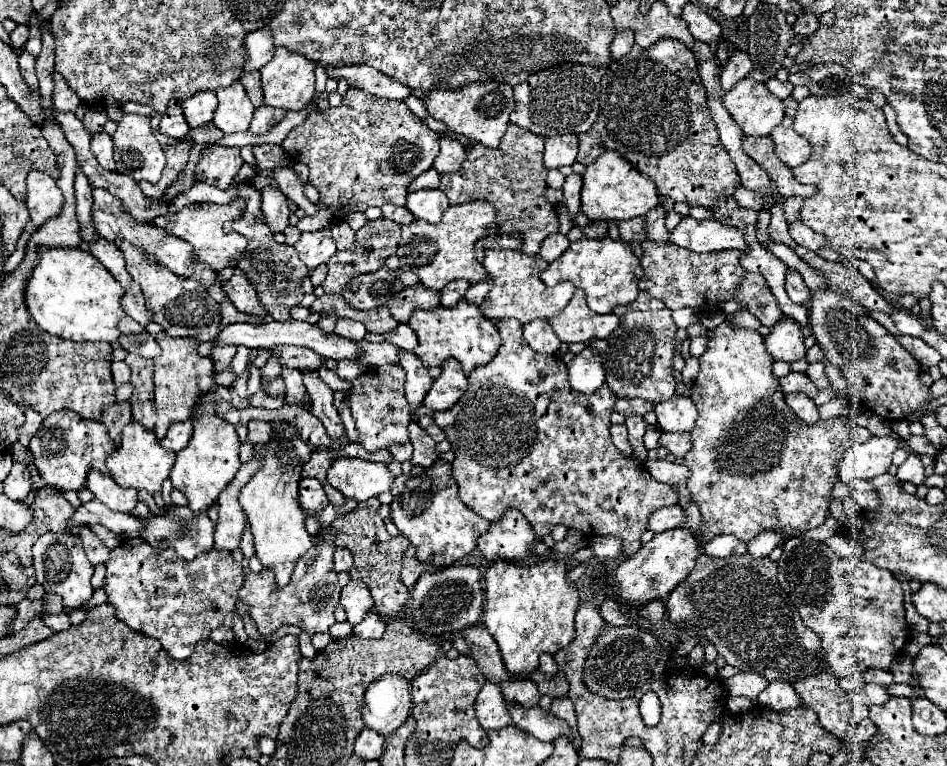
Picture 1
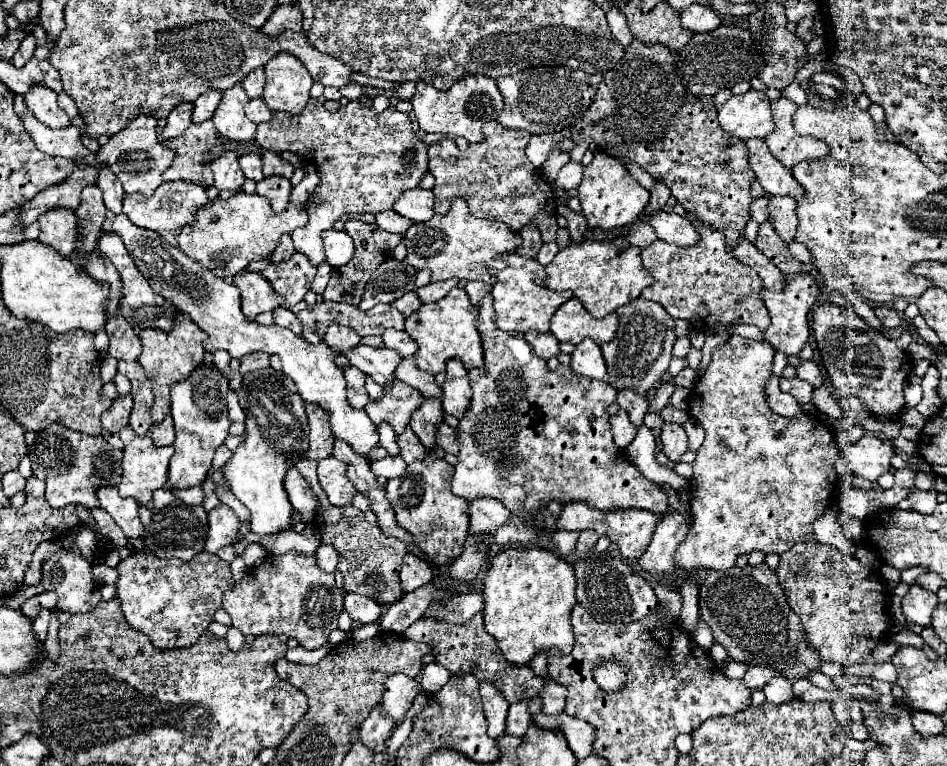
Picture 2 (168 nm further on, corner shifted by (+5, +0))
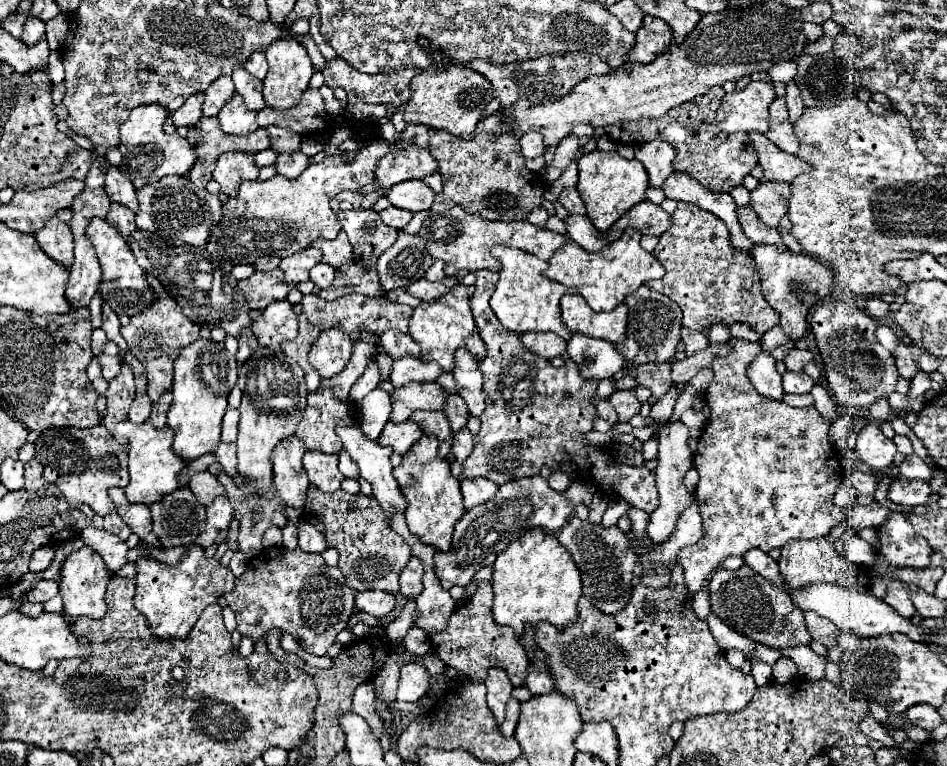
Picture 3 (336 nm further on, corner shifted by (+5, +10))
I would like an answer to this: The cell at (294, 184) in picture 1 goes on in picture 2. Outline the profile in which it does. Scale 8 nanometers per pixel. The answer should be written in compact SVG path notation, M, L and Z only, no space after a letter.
M264 150L262 152L262 160L264 160L264 174L284 174L284 178L290 178L294 172L294 166L286 160L282 160L282 156L274 150Z

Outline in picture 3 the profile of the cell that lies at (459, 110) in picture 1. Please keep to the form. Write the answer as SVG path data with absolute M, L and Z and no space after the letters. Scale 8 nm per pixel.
M440 66L438 70L420 72L410 80L410 102L404 112L404 120L412 124L424 124L434 130L448 130L454 136L472 134L476 124L484 116L486 106L494 100L492 84L480 72L466 66Z

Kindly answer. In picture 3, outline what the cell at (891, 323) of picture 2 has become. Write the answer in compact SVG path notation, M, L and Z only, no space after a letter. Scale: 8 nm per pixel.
M872 298L872 300L868 300L866 312L868 312L868 316L872 316L872 318L886 318L888 312L890 312L890 304L886 304L886 302L880 300L880 298Z

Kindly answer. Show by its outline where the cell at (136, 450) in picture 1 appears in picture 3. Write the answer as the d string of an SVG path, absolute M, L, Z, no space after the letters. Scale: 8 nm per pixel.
M124 420L116 428L118 434L124 434L128 438L128 470L130 470L130 482L124 488L124 494L130 502L136 504L146 504L150 506L152 502L158 502L164 494L170 494L178 488L178 474L186 466L184 460L180 460L172 452L172 440L174 432L172 428L160 428L156 430L150 422L144 424L132 424L130 420Z

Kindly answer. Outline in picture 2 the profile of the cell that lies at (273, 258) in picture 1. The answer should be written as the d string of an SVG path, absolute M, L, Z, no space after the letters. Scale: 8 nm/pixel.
M296 252L292 260L282 264L268 264L268 268L260 274L266 276L272 288L286 298L284 306L292 308L310 290L310 284L316 276L316 266L304 254Z

